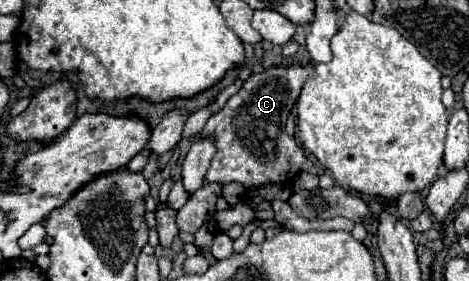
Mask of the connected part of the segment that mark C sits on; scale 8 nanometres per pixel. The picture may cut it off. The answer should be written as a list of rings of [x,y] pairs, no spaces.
[[[290,64],[290,66],[270,66],[260,74],[252,74],[240,88],[238,94],[234,94],[222,110],[218,110],[216,114],[212,114],[206,122],[206,126],[202,128],[202,136],[214,136],[216,138],[216,156],[212,158],[212,166],[206,174],[206,182],[220,182],[220,184],[228,184],[228,182],[240,182],[246,186],[246,190],[254,190],[262,184],[270,184],[270,182],[288,182],[292,180],[298,172],[306,170],[316,174],[314,164],[308,160],[306,152],[302,150],[302,146],[286,134],[286,118],[292,112],[292,106],[296,104],[296,100],[300,98],[302,86],[304,82],[314,74],[314,64]]]

